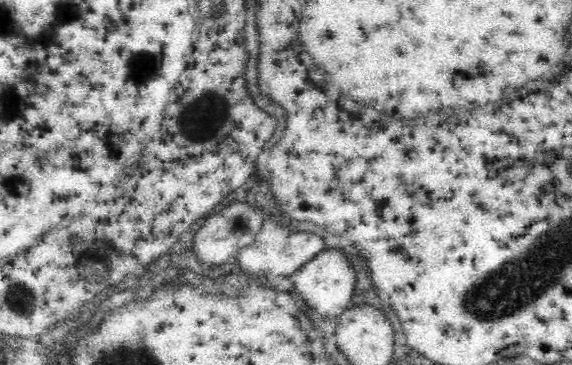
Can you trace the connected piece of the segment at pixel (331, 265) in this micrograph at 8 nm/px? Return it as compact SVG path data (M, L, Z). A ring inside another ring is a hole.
M322 250L315 255L309 262L306 262L300 270L295 271L290 277L296 291L302 295L302 300L306 306L318 311L324 320L336 321L342 311L348 309L350 297L354 293L354 269L350 261L342 251Z

